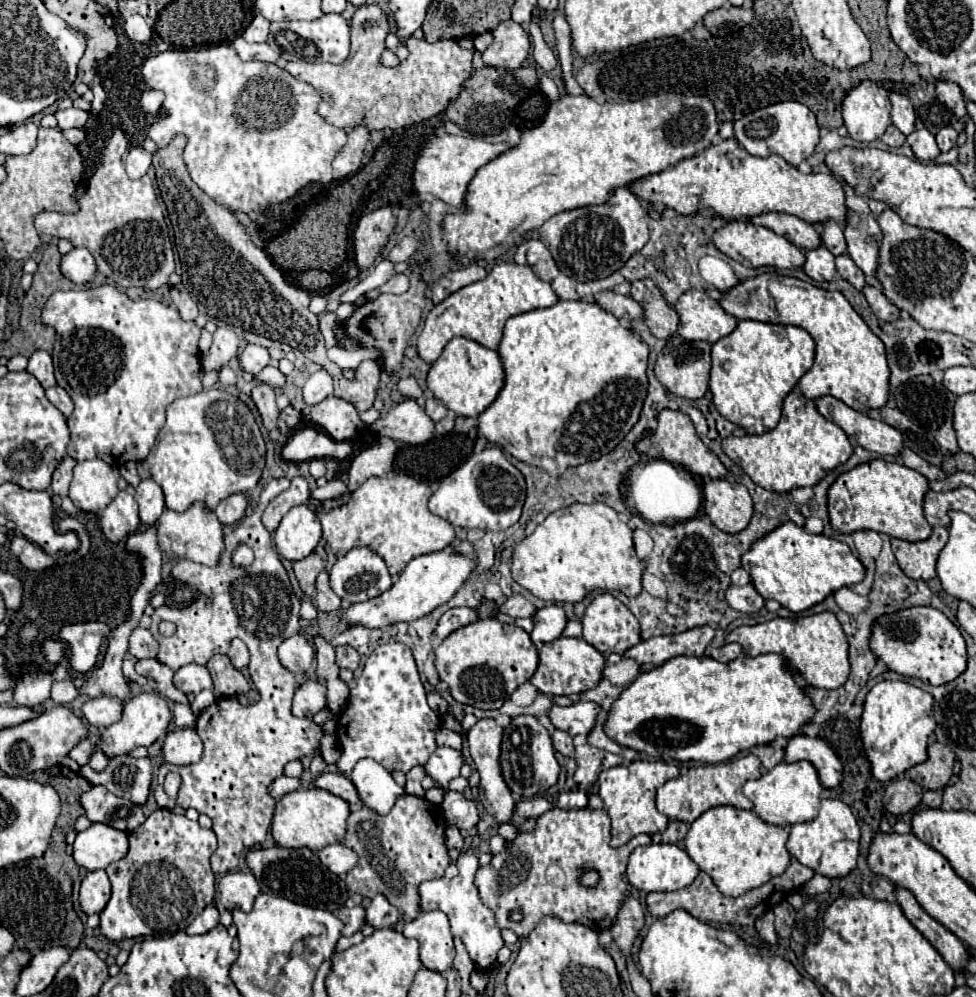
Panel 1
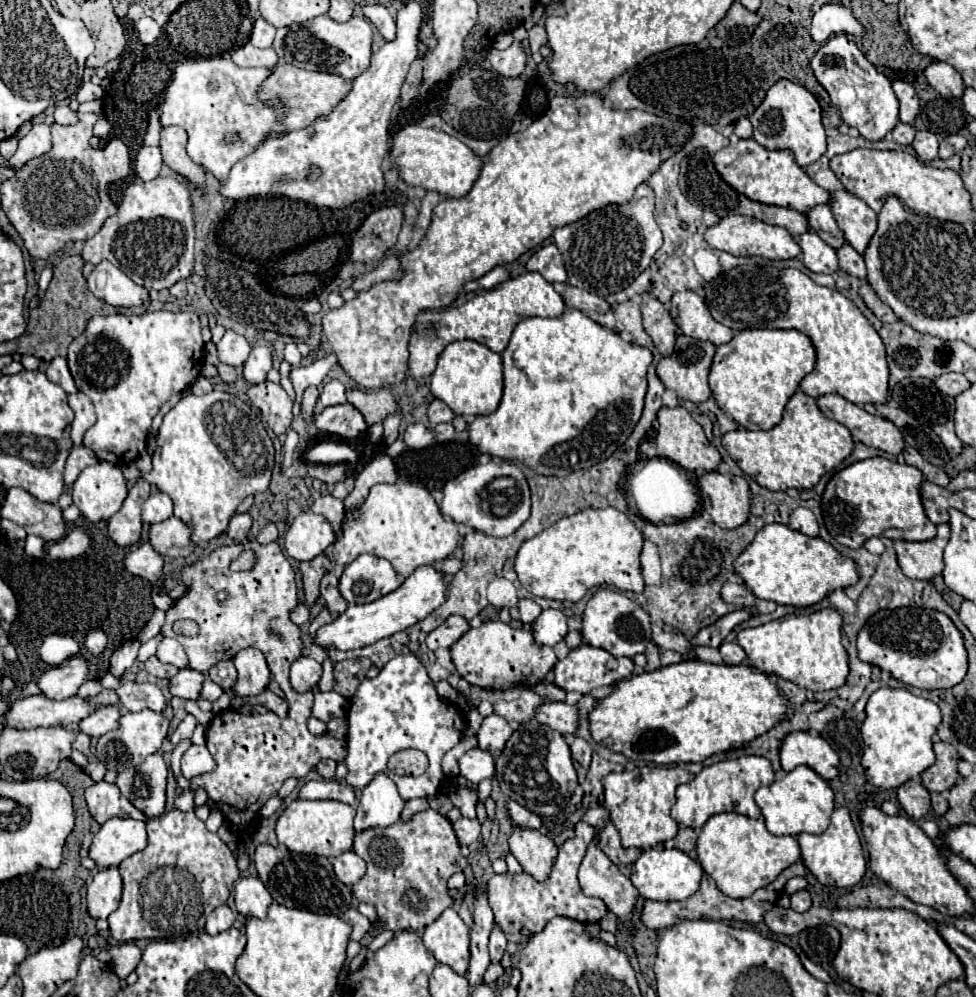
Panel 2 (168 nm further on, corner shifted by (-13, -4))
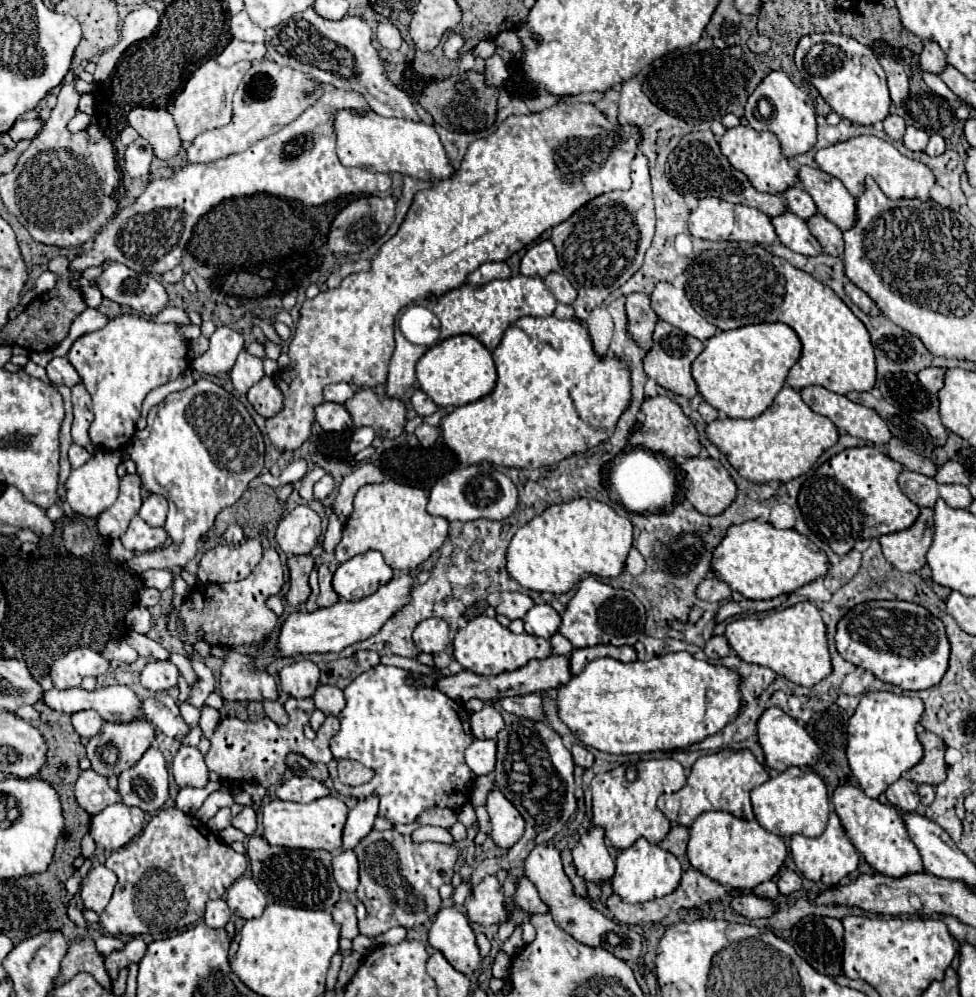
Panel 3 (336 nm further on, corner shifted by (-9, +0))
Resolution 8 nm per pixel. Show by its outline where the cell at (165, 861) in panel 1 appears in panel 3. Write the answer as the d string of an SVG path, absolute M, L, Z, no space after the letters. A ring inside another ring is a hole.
M176 806L162 808L146 824L146 828L124 848L112 852L106 858L106 866L116 872L118 884L114 888L110 904L100 914L100 924L112 936L136 936L136 934L166 934L184 930L196 924L204 916L204 906L208 900L222 898L228 886L246 872L248 860L244 854L236 854L220 836L210 832L206 824L198 818L184 814Z

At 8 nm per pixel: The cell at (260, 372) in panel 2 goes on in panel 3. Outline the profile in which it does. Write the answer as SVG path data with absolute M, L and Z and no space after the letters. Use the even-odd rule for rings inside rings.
M244 350L238 356L234 368L230 370L230 380L232 380L234 388L240 394L246 394L248 388L252 388L262 378L264 378L264 362L262 362L262 358L256 358L256 356L252 356L252 354L248 354Z

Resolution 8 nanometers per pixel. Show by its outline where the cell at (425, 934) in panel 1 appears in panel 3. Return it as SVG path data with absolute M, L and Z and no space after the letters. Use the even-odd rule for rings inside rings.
M454 906L438 910L428 932L428 942L434 950L444 954L452 968L460 970L462 974L470 976L478 970L480 956L470 920Z

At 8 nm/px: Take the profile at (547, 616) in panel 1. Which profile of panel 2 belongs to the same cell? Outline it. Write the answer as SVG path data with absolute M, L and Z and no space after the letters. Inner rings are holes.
M552 608L542 610L536 622L532 622L532 634L534 634L536 644L554 646L564 640L566 632L568 632L566 616L560 610L552 610Z

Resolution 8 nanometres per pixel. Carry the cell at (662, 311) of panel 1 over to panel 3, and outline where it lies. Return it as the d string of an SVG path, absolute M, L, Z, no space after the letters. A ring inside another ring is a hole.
M630 294L626 296L626 314L628 314L628 332L640 348L650 350L652 348L652 334L658 324L658 316L650 306L650 296L648 294Z

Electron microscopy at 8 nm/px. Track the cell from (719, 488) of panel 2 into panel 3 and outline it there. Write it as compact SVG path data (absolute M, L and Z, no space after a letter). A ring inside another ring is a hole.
M688 458L680 464L686 500L706 516L722 514L736 500L736 482L714 458Z

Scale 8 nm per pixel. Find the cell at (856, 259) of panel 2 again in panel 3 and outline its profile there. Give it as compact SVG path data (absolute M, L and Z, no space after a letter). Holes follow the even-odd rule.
M816 214L814 218L808 220L808 226L826 254L836 256L836 258L840 258L844 254L844 236L836 224L828 222L822 214Z

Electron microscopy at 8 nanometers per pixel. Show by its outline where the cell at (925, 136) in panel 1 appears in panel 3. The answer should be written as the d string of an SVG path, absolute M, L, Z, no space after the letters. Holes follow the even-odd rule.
M908 126L906 134L904 134L904 146L912 152L920 152L928 146L928 134L922 128L916 126Z

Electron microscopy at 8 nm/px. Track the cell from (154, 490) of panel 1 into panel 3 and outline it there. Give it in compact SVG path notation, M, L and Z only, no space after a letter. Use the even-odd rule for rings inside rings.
M150 494L138 512L138 516L146 520L150 526L162 526L166 520L166 514L168 514L168 502L160 494Z

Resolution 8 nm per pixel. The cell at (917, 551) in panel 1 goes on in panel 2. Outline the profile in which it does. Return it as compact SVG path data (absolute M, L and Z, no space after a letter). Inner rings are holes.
M938 524L938 532L932 540L924 542L904 542L898 540L894 542L898 566L908 578L914 580L932 580L936 574L942 572L944 562L942 554L950 538L950 526L948 524Z

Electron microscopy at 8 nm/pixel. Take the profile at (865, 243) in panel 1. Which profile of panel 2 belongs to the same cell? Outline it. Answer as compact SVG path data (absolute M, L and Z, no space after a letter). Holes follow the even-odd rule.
M846 190L830 192L830 210L844 232L846 242L860 254L866 250L872 234L876 232L876 212Z

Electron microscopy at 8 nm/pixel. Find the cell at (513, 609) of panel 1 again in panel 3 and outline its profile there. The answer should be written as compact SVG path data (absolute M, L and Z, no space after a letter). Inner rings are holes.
M504 592L502 604L498 604L496 610L498 610L498 614L504 614L510 620L516 620L516 618L524 618L524 614L532 606L534 606L534 600L530 596L520 594L520 592Z

